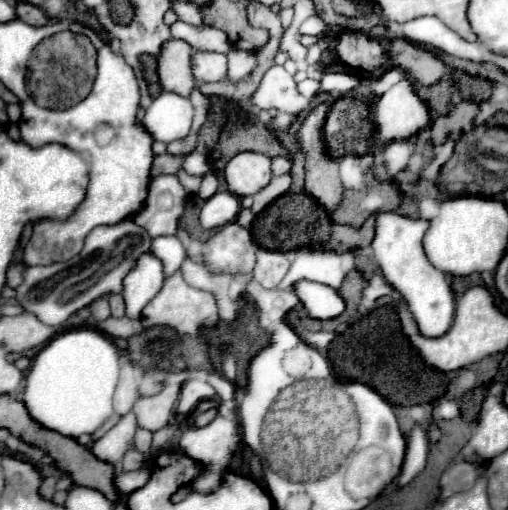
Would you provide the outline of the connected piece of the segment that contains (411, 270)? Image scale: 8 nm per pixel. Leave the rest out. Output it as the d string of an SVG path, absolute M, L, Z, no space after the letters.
M394 211L376 213L376 233L370 247L386 281L406 299L420 333L424 337L440 337L440 333L446 333L448 325L452 325L454 291L450 289L444 273L428 261L422 249L422 237L428 231L428 225L430 223L424 219L402 217Z

